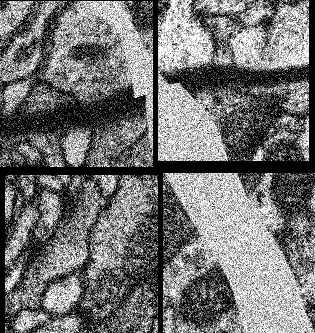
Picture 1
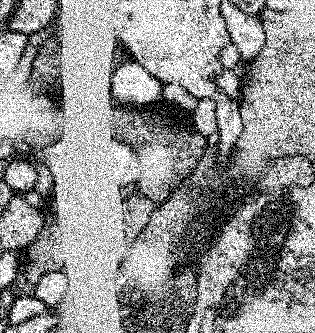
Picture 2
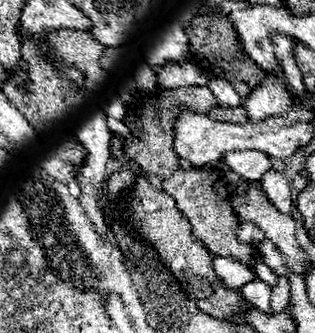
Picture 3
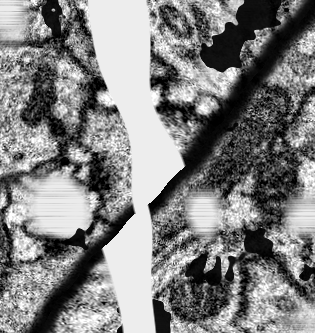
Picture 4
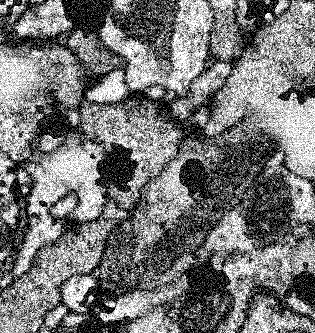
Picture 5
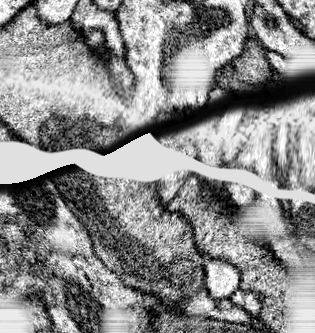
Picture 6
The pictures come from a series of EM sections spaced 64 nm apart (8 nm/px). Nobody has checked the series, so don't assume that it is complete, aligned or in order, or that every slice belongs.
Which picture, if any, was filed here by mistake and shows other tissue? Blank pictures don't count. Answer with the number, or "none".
none

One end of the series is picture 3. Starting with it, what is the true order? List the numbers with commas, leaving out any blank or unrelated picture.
3, 2, 1, 6, 5, 4

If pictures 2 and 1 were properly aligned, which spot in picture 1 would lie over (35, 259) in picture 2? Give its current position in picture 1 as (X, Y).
(48, 259)

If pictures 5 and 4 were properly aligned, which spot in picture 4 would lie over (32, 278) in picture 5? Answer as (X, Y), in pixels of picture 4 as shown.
(14, 297)

